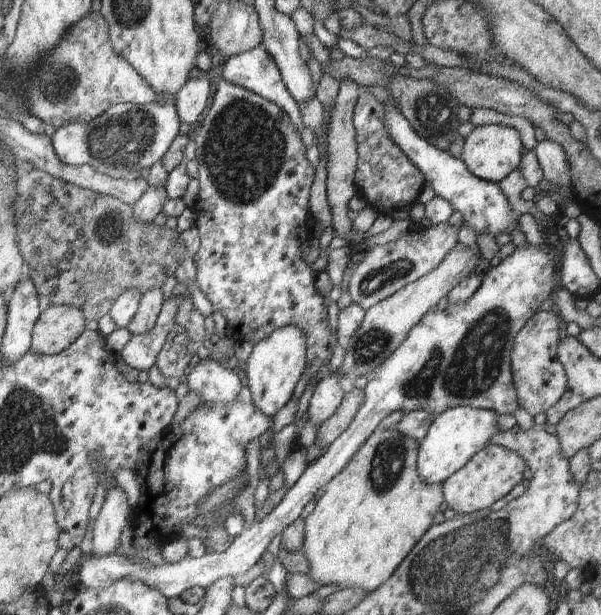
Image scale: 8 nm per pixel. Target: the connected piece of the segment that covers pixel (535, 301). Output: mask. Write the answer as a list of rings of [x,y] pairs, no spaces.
[[[526,243],[482,274],[479,288],[468,299],[428,310],[409,329],[405,340],[401,341],[393,354],[366,374],[367,385],[362,390],[363,404],[345,432],[328,446],[321,458],[309,464],[301,478],[287,490],[269,515],[261,522],[254,522],[248,529],[243,529],[229,548],[221,552],[209,551],[198,559],[187,556],[179,563],[146,568],[113,553],[89,554],[76,567],[81,588],[102,589],[110,586],[113,581],[127,577],[132,581],[143,581],[169,599],[179,597],[193,586],[205,588],[224,576],[243,576],[261,559],[271,540],[301,516],[301,510],[315,496],[315,492],[324,488],[349,464],[349,460],[373,434],[376,426],[395,410],[403,410],[405,413],[427,411],[438,415],[455,407],[473,407],[495,411],[498,415],[514,416],[520,406],[512,379],[510,354],[513,343],[528,320],[541,310],[541,304],[553,298],[557,260],[559,258],[549,244]]]

